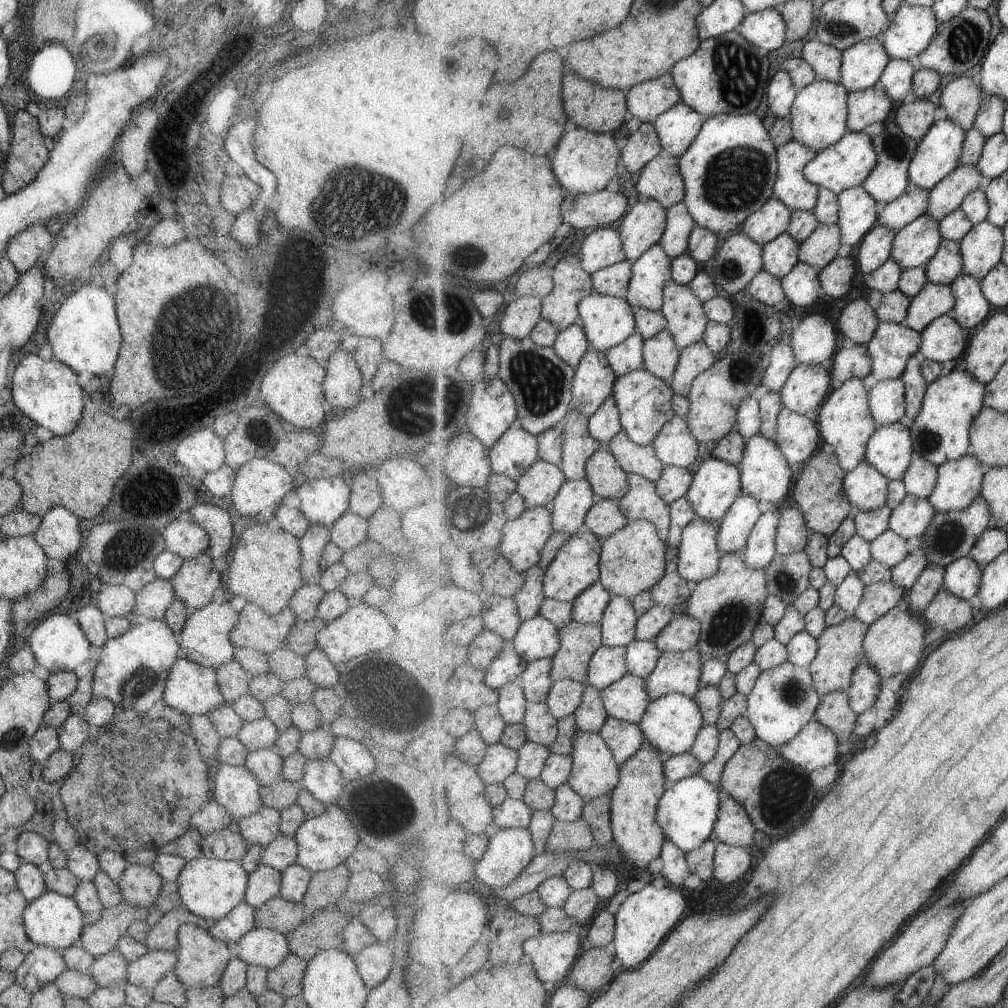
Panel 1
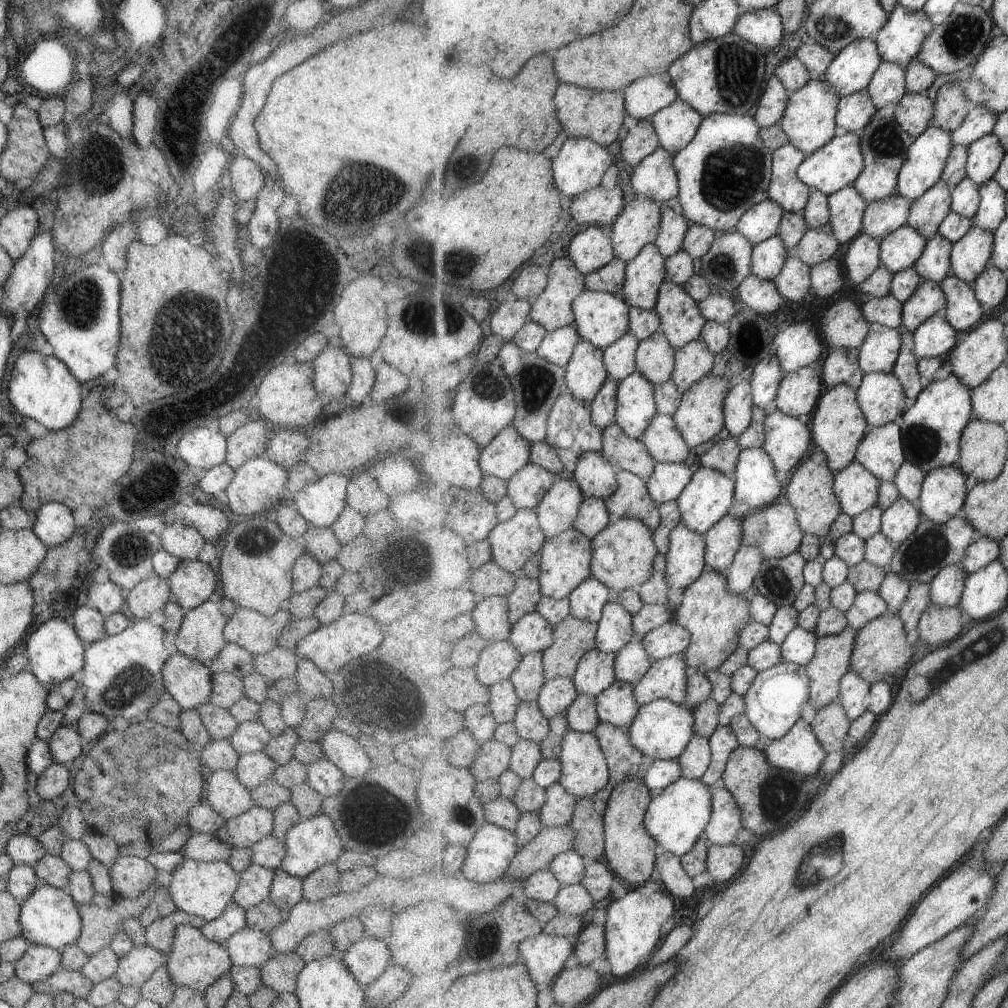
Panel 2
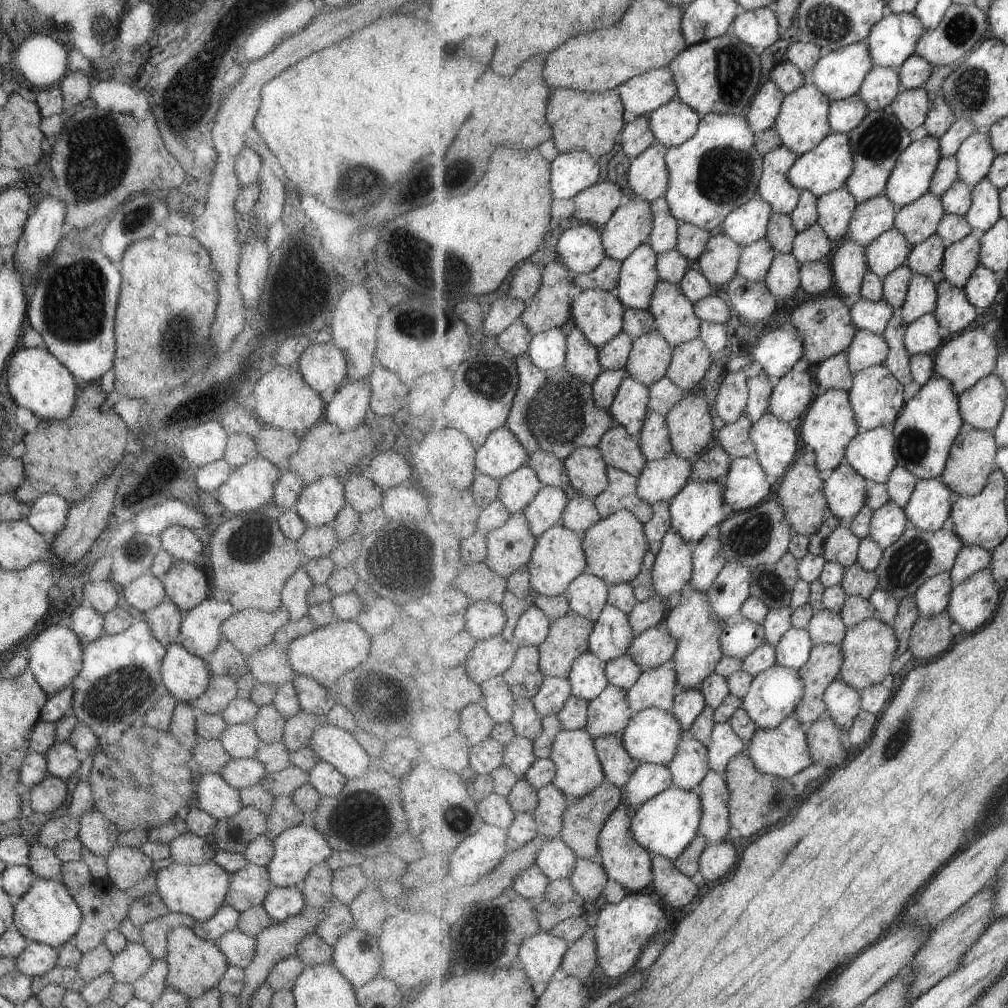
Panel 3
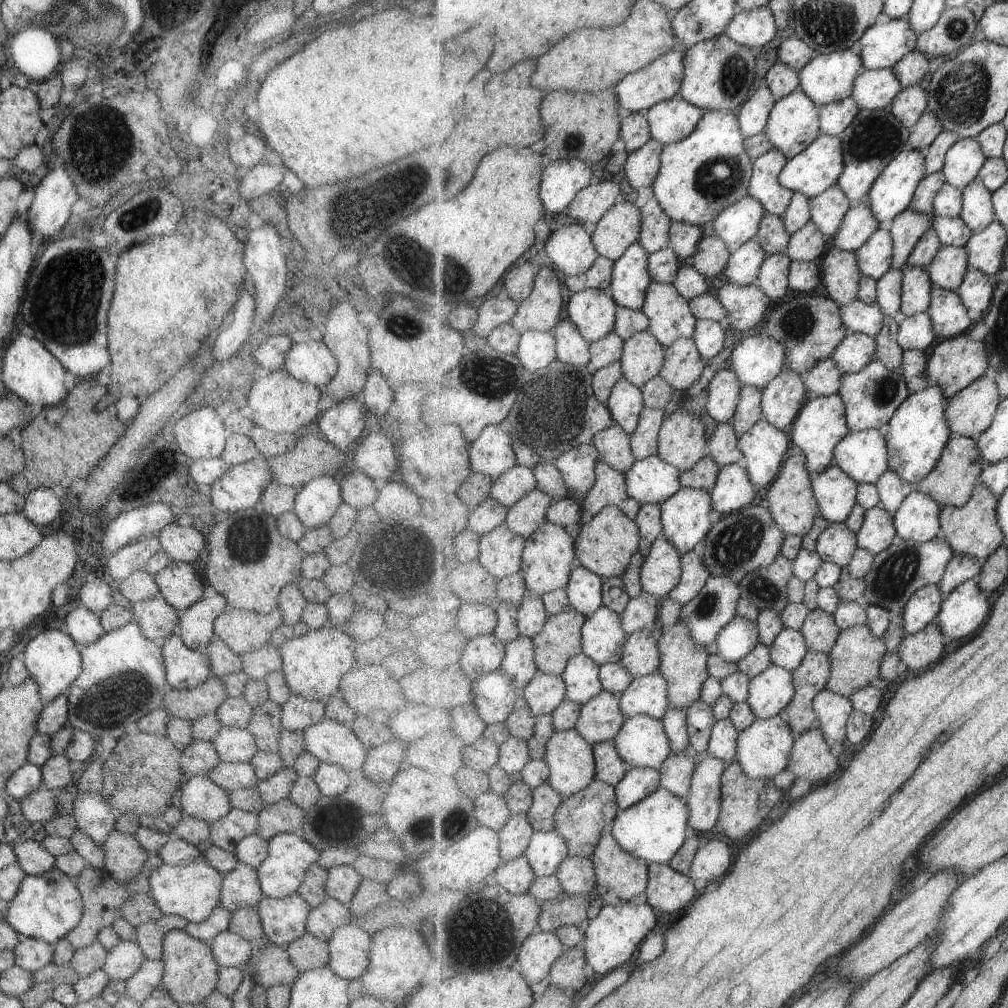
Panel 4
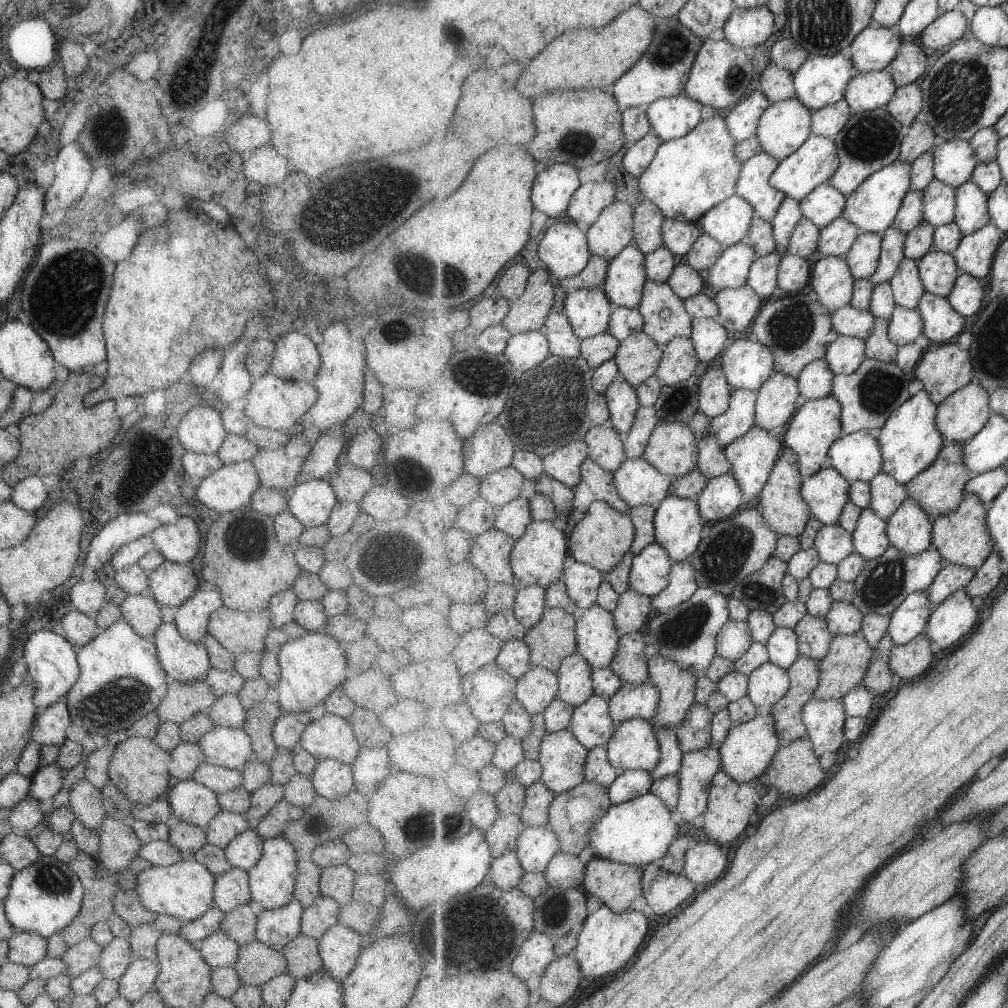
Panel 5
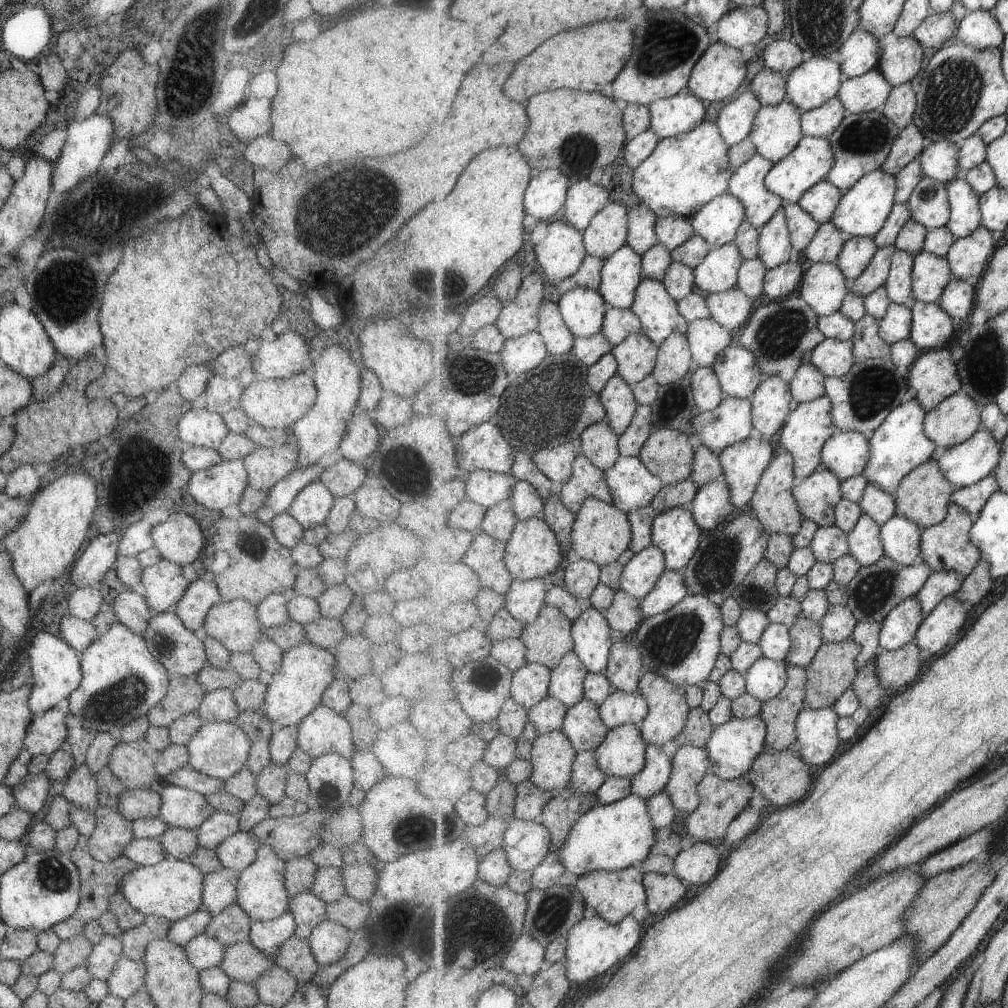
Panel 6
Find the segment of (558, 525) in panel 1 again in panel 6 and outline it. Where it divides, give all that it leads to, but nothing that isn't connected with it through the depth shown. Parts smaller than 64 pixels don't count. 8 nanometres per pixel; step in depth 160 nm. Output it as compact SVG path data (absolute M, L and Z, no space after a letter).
M509 499L488 509L482 524L482 532L502 541L509 541L519 521L513 508L513 501Z

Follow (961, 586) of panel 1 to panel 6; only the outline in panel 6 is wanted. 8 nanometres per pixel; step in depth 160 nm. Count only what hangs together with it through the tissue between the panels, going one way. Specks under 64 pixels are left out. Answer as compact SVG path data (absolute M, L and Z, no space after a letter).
M909 597L896 606L882 622L881 650L896 651L916 638L919 627L926 620L926 611L917 597Z

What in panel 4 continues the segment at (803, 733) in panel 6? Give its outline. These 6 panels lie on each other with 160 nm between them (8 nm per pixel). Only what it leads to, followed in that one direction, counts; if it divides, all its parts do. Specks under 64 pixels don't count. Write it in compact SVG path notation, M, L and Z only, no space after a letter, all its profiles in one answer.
M825 690L814 699L815 712L819 716L818 725L829 746L846 744L847 722L854 714L851 698Z

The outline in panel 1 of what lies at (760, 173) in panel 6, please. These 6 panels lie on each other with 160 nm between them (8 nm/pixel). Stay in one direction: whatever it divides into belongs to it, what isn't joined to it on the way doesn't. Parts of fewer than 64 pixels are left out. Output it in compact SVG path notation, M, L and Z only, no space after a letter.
M789 141L778 148L778 180L774 186L774 197L781 199L790 209L794 211L814 211L818 205L820 186L812 183L806 177L804 170L819 152L811 147L805 146L799 141Z

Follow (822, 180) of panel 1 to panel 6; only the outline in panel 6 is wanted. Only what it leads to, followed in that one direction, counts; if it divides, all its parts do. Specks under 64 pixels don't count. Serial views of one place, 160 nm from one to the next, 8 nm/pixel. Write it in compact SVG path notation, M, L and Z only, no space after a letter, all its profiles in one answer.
M805 135L799 146L787 158L775 164L774 169L766 176L766 185L772 193L778 194L786 203L798 203L801 197L818 182L828 178L835 166L836 156L829 138L810 137Z

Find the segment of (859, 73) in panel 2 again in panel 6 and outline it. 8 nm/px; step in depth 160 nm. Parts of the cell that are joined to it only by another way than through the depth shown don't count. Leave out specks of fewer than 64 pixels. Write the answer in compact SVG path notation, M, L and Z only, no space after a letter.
M810 55L786 77L788 100L801 110L812 111L838 96L845 75L840 61Z

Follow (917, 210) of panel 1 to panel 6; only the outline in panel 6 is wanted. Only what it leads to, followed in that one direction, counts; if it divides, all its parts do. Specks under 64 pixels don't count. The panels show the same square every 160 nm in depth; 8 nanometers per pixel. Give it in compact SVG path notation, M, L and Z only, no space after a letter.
M833 221L823 223L814 241L803 253L813 264L835 262L851 237L851 234L843 232Z

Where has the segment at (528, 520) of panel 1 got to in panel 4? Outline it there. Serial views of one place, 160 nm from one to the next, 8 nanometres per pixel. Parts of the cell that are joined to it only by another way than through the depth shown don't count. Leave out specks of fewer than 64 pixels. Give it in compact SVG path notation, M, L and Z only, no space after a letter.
M507 523L481 536L478 545L480 564L495 578L503 579L522 573L523 550L527 539L515 534Z

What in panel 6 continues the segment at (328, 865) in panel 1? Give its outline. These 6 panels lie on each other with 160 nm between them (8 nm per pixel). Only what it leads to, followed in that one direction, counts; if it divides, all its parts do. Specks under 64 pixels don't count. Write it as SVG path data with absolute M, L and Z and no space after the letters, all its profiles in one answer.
M259 845L253 862L237 874L234 902L248 914L251 922L268 921L288 910L289 896L284 887L283 875L284 862L267 845Z

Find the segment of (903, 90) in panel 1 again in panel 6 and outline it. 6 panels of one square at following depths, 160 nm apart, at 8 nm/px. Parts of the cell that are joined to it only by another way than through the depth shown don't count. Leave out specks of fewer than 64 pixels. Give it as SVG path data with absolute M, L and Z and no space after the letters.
M877 68L860 77L845 78L838 97L849 113L870 113L885 105L893 90L886 75Z

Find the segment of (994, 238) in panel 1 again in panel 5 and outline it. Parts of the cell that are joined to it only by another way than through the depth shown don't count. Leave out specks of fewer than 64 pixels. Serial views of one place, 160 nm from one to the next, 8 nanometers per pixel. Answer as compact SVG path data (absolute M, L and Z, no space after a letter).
M936 248L918 262L918 268L926 291L947 298L961 274L954 254L938 251Z

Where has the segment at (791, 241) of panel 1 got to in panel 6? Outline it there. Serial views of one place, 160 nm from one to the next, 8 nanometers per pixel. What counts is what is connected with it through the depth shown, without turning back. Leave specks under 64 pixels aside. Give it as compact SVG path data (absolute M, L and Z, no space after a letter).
M734 244L710 251L704 261L694 268L696 290L710 295L735 289L739 269L745 261L742 251Z

